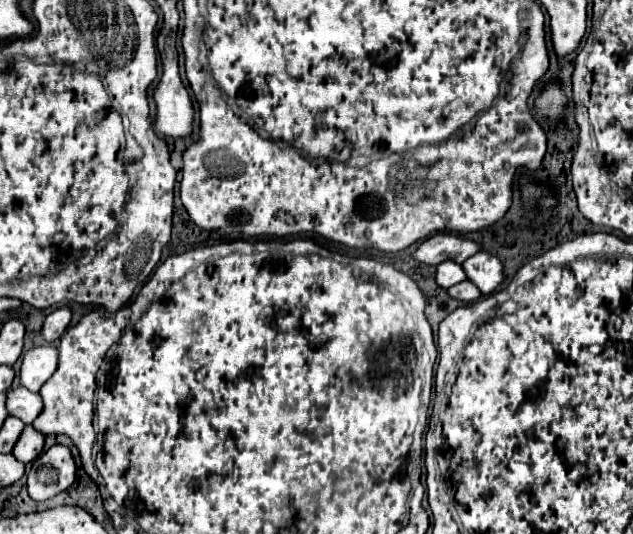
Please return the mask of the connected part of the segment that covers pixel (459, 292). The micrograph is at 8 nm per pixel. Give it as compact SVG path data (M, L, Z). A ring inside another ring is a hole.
M464 280L460 284L454 284L452 288L448 288L448 294L460 302L474 302L478 298L482 298L482 292L478 290L478 286L474 286L470 280Z

